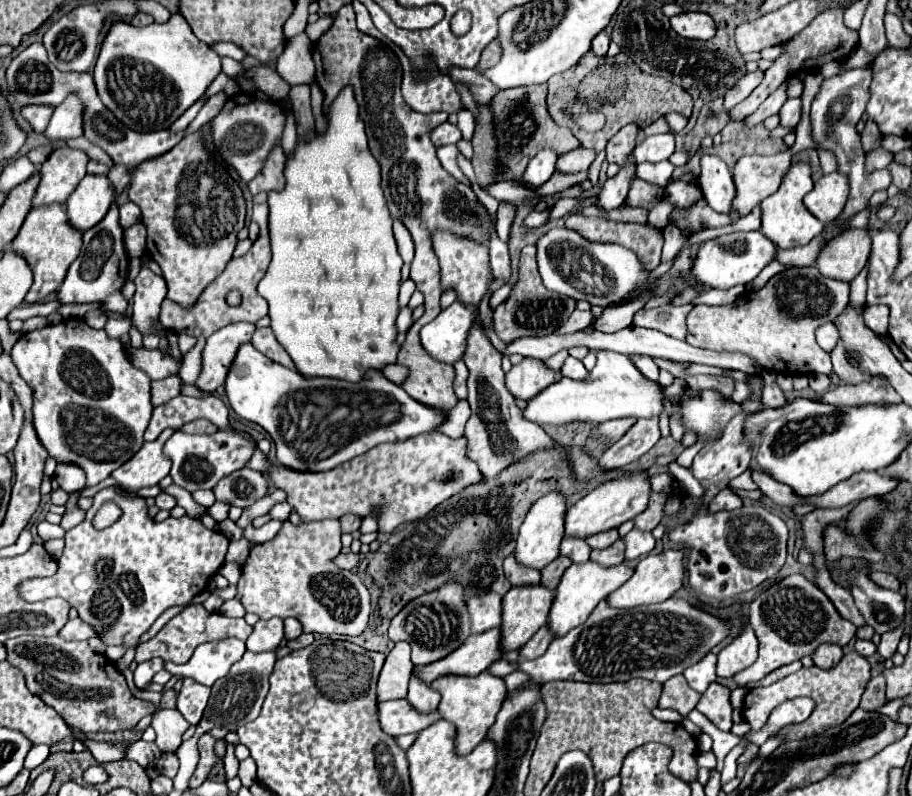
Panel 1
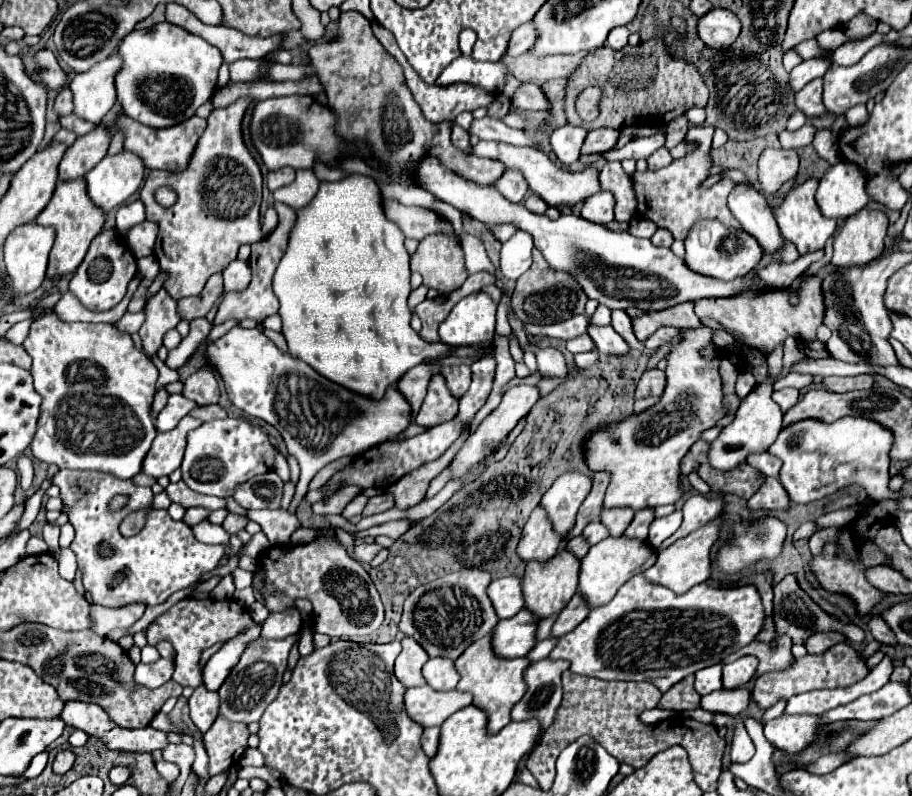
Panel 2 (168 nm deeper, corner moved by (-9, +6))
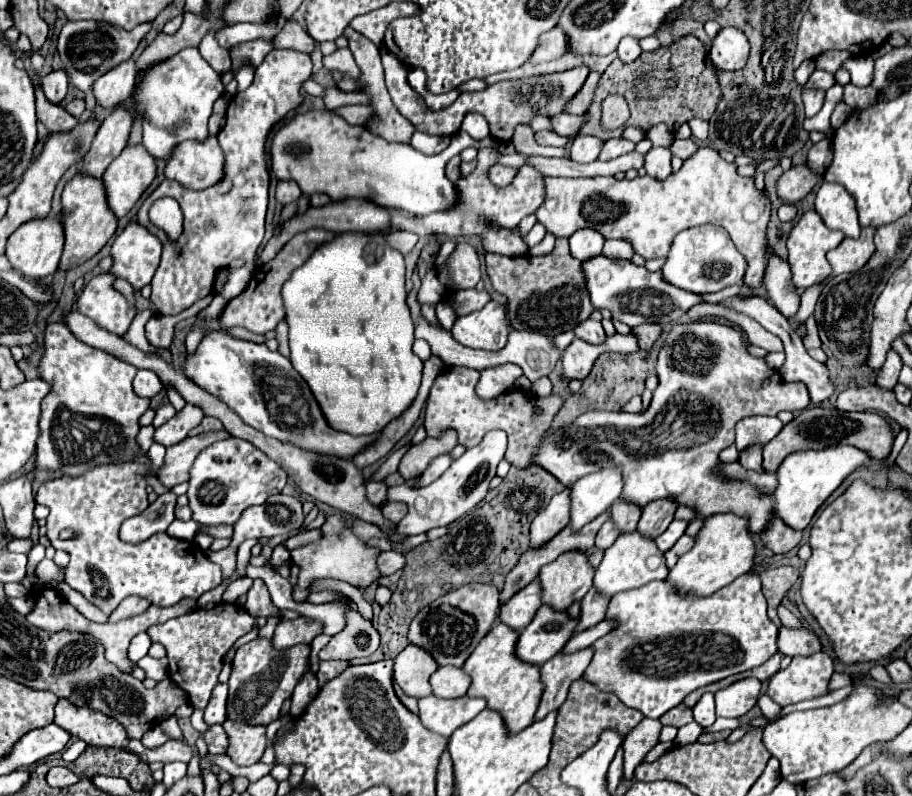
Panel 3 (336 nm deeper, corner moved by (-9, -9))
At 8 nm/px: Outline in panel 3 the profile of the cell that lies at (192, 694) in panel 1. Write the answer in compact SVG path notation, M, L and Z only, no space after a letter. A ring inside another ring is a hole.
M220 724L208 726L208 730L202 732L202 738L204 738L206 744L208 744L208 752L212 752L212 754L222 754L222 752L226 752L228 736L226 736L226 732L224 732L224 728L222 728Z

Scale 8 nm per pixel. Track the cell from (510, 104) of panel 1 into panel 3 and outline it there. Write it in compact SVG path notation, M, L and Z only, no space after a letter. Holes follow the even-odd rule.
M590 72L582 90L578 92L578 96L574 96L574 100L570 104L566 104L566 114L584 114L590 106L590 100L592 100L592 92L598 84L598 78L600 74L598 72Z

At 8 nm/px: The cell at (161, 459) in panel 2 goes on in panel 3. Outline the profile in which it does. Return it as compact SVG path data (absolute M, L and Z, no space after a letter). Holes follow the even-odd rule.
M210 432L210 434L198 434L198 436L188 436L186 440L166 448L166 458L164 464L158 470L158 480L170 490L180 482L188 480L190 466L194 458L200 454L202 448L208 444L226 438L228 432Z

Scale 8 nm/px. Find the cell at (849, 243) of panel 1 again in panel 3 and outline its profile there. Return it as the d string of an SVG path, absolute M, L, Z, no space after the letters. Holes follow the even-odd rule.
M862 228L860 238L844 238L838 248L828 252L832 276L844 272L858 272L874 254L874 228Z

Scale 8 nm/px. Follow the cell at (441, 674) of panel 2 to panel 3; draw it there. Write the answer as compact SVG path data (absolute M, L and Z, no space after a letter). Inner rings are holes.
M442 666L430 676L430 684L434 696L438 698L460 698L466 694L470 686L470 678L464 674L462 668Z

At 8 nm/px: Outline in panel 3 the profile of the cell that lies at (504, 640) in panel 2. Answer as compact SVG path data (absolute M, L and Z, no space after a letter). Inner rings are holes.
M540 606L530 626L518 634L516 656L534 666L542 666L546 660L556 656L574 632L576 620L568 618L566 612L556 612L550 606Z

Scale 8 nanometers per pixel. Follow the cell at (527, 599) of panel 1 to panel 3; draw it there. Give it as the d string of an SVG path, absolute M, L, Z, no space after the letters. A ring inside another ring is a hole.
M566 552L554 562L542 566L538 582L542 584L542 604L566 610L592 588L594 568L582 552Z

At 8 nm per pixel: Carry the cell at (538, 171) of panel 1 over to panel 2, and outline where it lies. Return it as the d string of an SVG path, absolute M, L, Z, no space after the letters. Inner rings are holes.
M570 123L562 125L562 129L556 129L552 133L550 145L552 145L554 153L558 155L558 159L564 167L578 161L580 147L582 147L586 135L588 135L588 131L584 127L576 127L576 125L570 125Z

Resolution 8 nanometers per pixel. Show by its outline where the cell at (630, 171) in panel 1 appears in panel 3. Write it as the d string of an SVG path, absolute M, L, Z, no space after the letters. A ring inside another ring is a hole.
M580 228L570 236L570 252L580 262L588 260L590 256L598 256L604 248L604 236L600 232L594 232L592 228Z

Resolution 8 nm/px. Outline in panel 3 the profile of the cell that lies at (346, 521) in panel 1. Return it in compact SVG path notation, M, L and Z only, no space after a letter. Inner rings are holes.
M388 502L382 508L382 514L386 516L386 520L390 520L392 524L398 524L404 516L406 516L406 504L404 502Z

